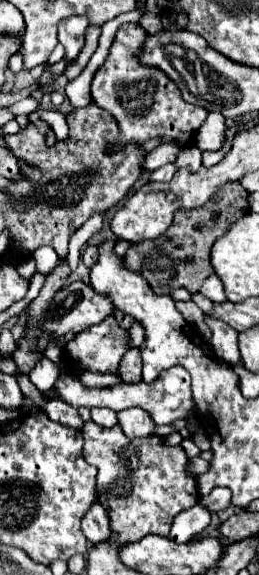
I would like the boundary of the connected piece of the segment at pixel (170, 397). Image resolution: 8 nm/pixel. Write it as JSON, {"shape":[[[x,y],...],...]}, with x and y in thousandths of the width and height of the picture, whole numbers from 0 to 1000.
{"shape":[[[660,638],[653,645],[622,649],[606,663],[591,663],[575,670],[544,663],[521,670],[467,666],[467,670],[421,673],[421,677],[328,677],[297,652],[243,649],[212,666],[212,680],[228,683],[228,690],[243,697],[259,697],[282,708],[344,708],[344,711],[351,708],[429,708],[436,715],[544,708],[591,725],[591,732],[606,739],[645,739],[645,736],[668,736],[683,729],[722,729],[722,725],[753,722],[753,697],[737,690],[737,659],[707,638]]]}

